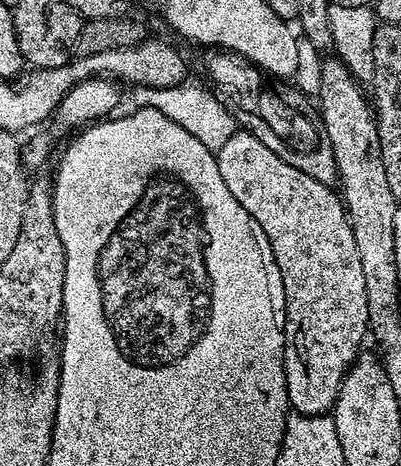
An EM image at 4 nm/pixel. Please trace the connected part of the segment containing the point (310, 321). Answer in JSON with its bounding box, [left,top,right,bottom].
[215,129,370,415]

